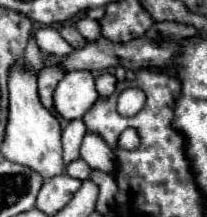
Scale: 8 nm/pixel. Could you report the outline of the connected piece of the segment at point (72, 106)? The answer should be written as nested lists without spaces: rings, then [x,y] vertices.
[[[72,70],[56,86],[54,108],[66,120],[82,120],[98,98],[94,76],[86,70]]]

